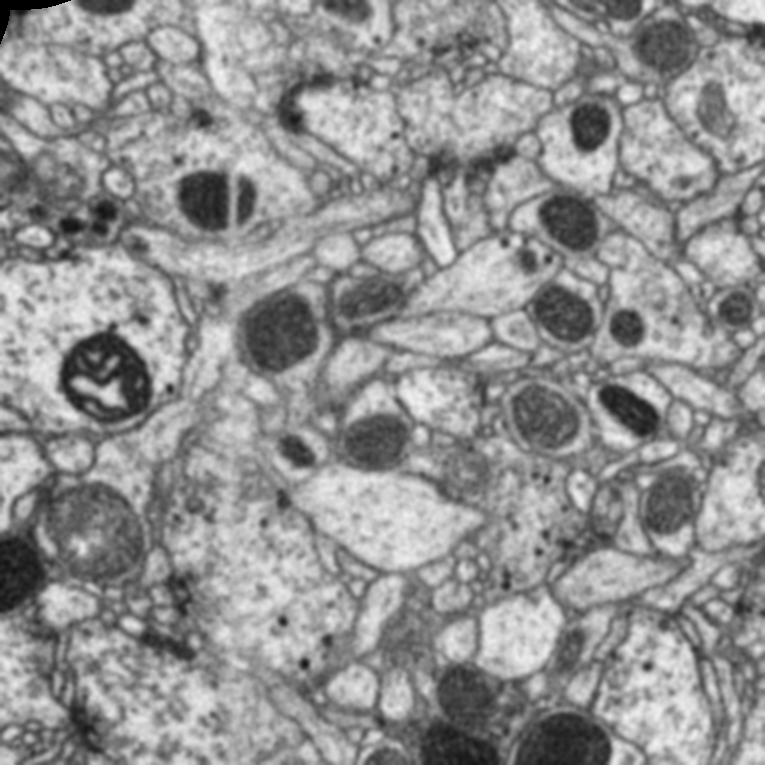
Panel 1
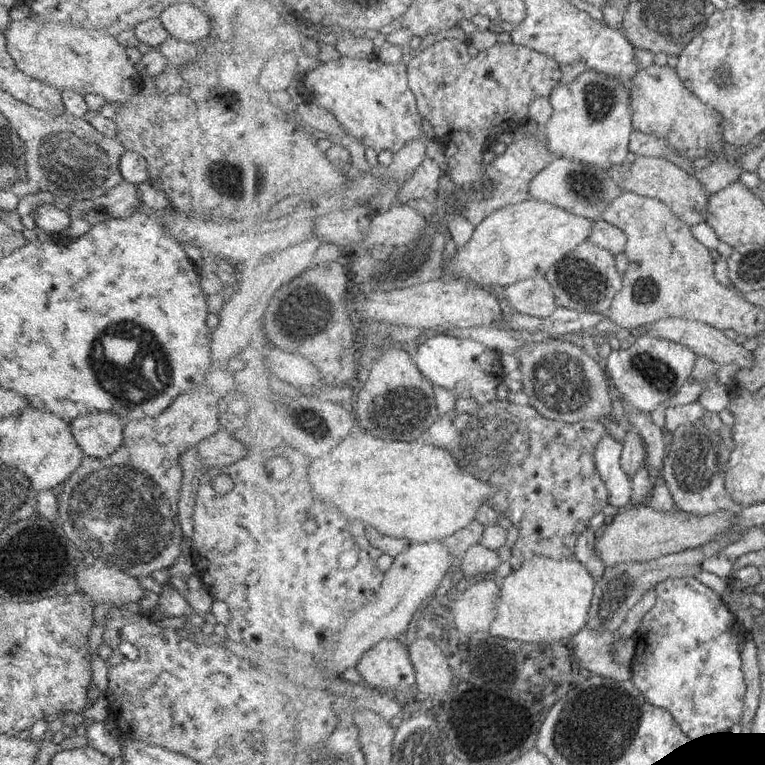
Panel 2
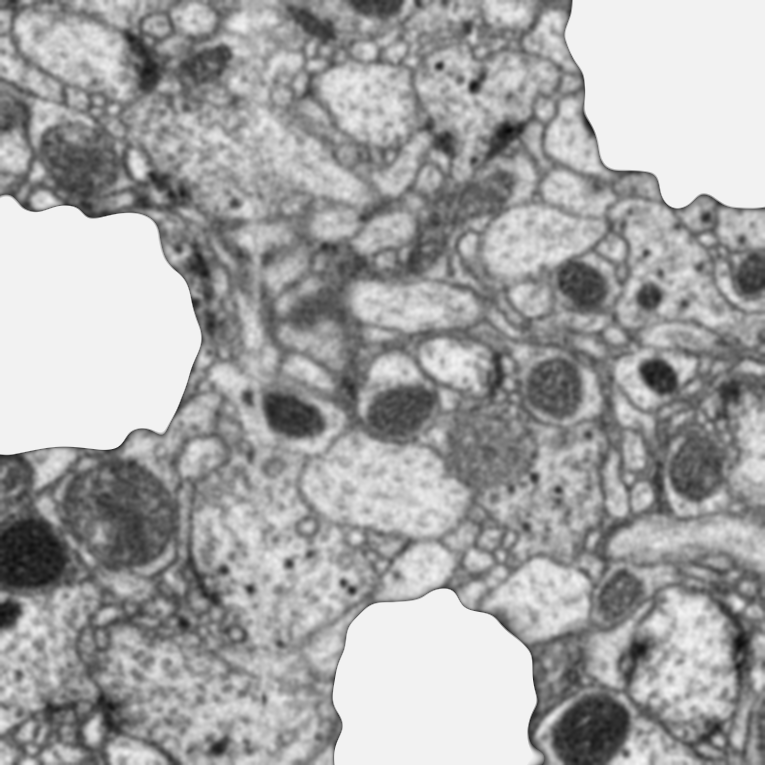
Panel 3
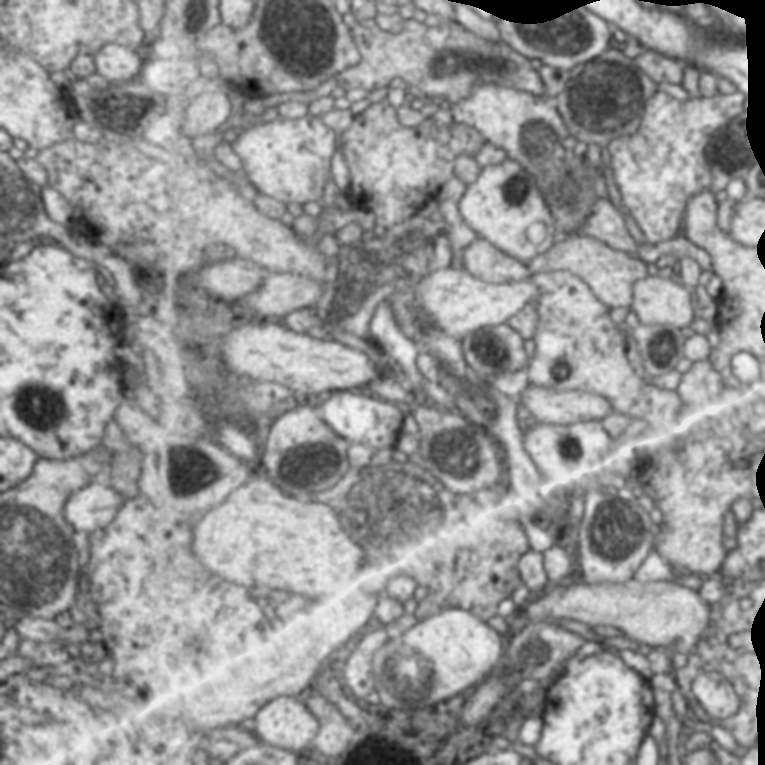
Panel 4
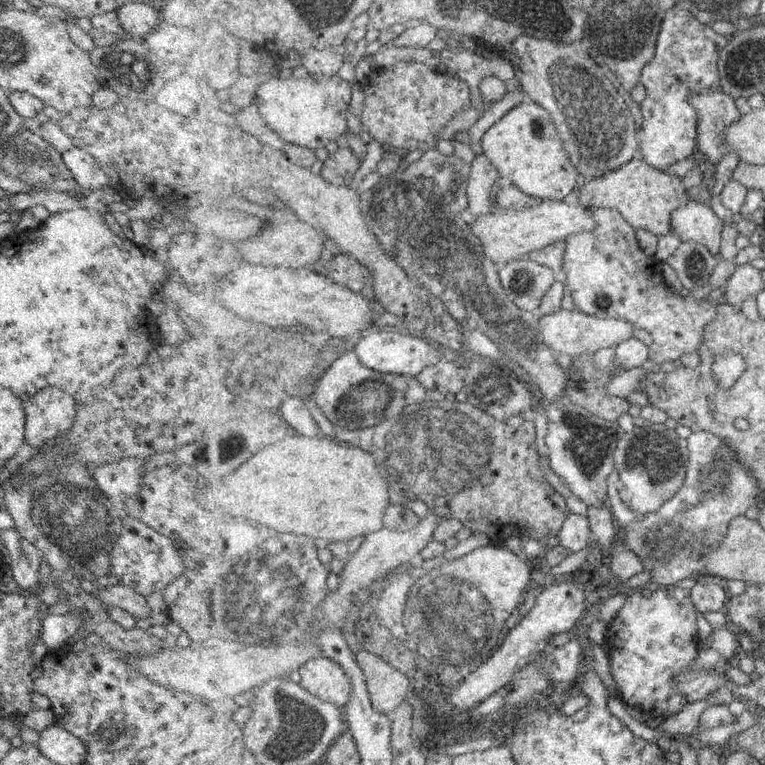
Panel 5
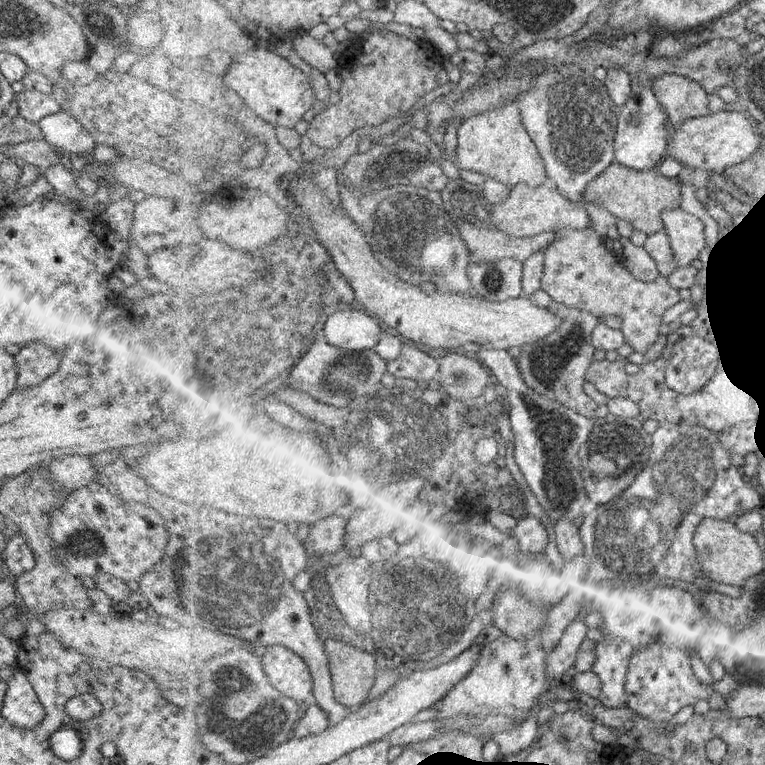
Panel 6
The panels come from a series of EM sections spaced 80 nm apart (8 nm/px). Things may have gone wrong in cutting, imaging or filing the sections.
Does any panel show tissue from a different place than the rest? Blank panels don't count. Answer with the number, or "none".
none

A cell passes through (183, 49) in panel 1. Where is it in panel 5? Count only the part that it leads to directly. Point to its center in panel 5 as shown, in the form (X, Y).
(137, 18)

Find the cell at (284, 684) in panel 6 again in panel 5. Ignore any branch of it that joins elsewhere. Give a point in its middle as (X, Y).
(322, 676)

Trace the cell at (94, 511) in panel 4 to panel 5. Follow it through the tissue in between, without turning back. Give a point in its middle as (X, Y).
(119, 481)

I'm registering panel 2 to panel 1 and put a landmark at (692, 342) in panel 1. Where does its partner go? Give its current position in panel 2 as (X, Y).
(713, 304)

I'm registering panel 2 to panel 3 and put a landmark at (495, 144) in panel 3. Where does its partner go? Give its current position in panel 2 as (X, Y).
(490, 140)

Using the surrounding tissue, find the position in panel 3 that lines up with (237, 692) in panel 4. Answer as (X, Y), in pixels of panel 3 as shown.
(329, 645)

